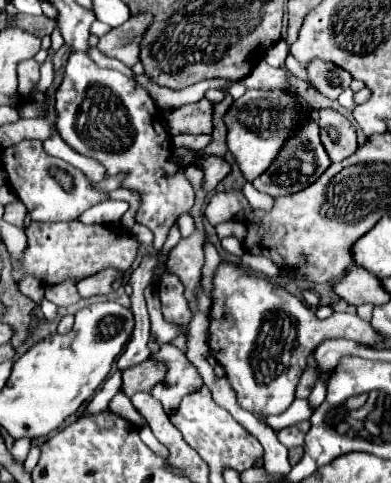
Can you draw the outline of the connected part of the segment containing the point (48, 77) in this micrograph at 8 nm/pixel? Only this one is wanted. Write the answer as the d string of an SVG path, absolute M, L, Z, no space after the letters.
M49 48L49 56L47 56L47 60L41 64L41 82L39 82L39 88L41 88L43 92L53 84L53 56L55 56L55 50Z

